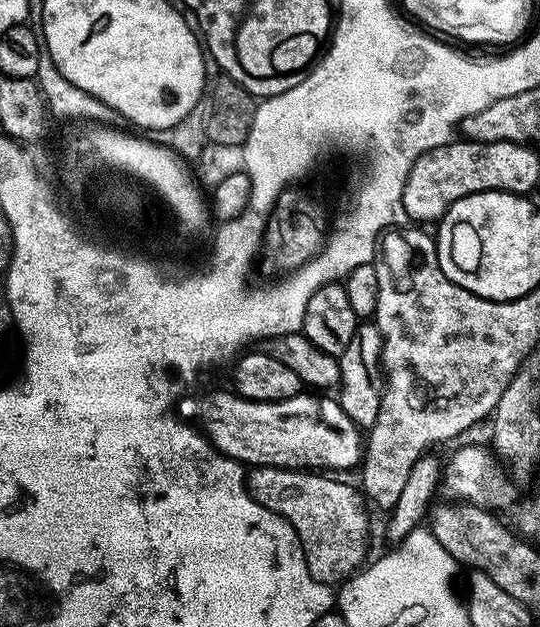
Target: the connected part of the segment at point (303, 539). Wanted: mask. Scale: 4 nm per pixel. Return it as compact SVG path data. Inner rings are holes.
M257 465L246 473L248 494L262 507L284 517L294 527L306 559L306 567L315 581L333 583L351 578L365 564L364 552L368 549L368 509L361 490L344 481L335 481L335 476L321 475L316 471L279 469L273 465Z

